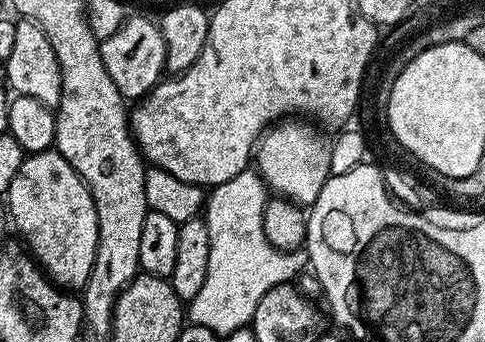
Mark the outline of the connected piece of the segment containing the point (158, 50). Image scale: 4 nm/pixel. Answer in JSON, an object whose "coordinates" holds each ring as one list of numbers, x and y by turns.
{"coordinates":[[126,17,119,32,115,32,115,36,100,39,100,44,103,68,107,68,107,76,115,80,115,88,119,88,122,98,140,100,162,81,166,73,167,48,161,27,154,19,152,22,149,18]]}

